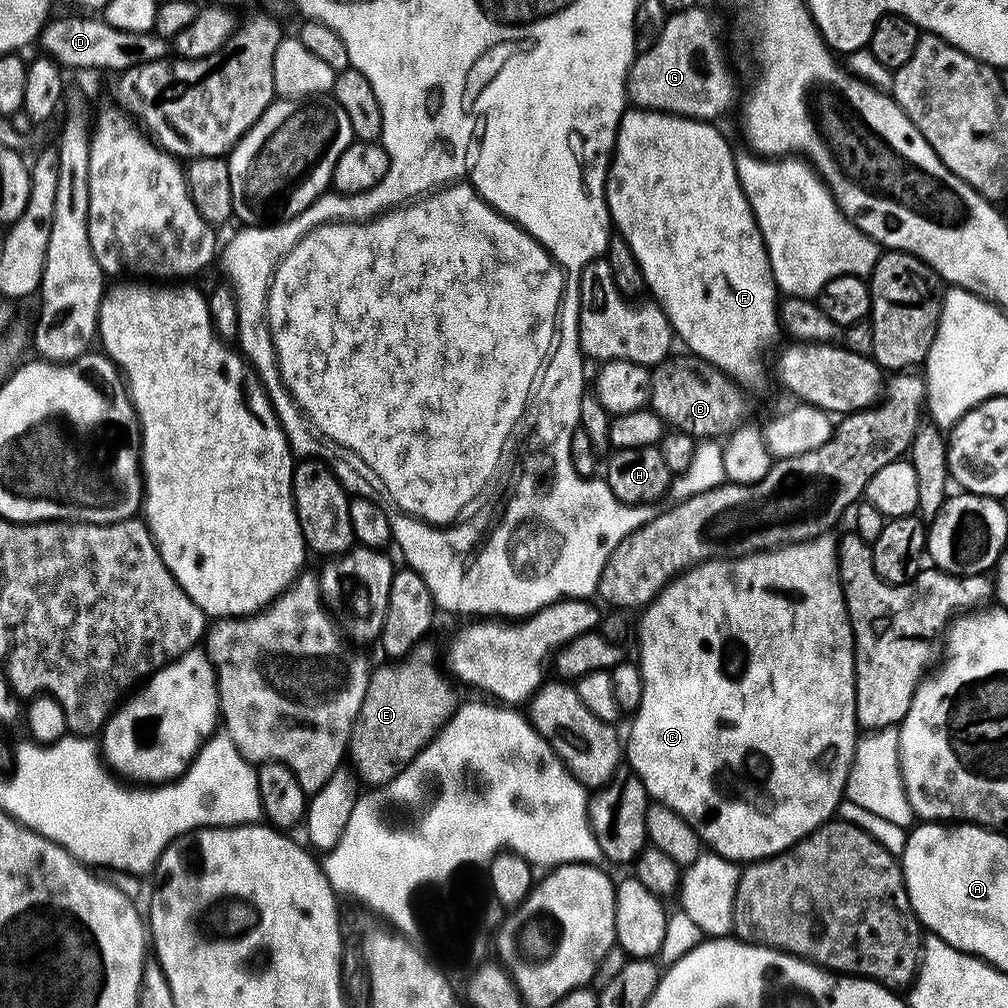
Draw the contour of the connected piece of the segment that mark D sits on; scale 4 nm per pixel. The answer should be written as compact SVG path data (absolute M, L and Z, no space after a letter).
M80 15L84 16L68 16L65 20L49 19L38 37L39 51L65 69L101 70L100 68L105 68L108 72L119 74L127 68L146 62L158 62L169 55L169 41L163 40L156 30L148 32L120 30L115 29L103 18L95 20L92 17L95 15Z

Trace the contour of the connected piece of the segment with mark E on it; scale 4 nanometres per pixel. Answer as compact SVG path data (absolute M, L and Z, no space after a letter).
M424 647L412 648L398 663L384 662L388 664L378 667L375 665L369 673L366 696L356 715L350 741L350 760L356 763L354 768L361 781L364 779L368 784L382 783L383 785L385 782L395 780L404 771L406 765L411 763L411 760L432 740L434 733L445 723L446 718L451 716L458 707L456 692L452 689L453 681L443 680L439 676L440 668L436 665L435 650Z

